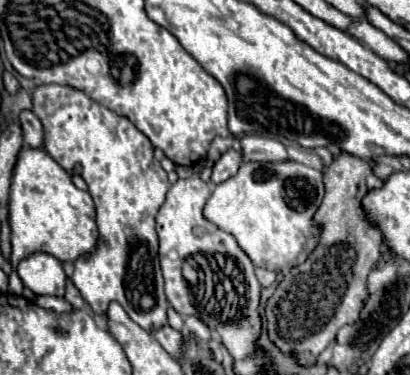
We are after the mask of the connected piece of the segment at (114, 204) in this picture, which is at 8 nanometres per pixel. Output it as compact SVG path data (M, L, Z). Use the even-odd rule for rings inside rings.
M40 85L34 93L34 109L38 119L44 125L44 145L48 155L70 175L80 175L88 183L88 193L96 205L96 223L100 231L100 243L96 253L86 259L74 261L74 275L72 283L78 287L84 301L92 307L92 311L100 317L106 317L108 305L112 301L120 303L124 311L130 315L134 323L138 323L146 331L156 331L168 325L166 309L168 299L164 293L164 277L160 271L158 261L158 235L156 235L156 215L166 199L166 191L170 187L166 171L160 163L152 157L152 143L126 119L110 109L102 107L100 103L92 101L86 93L76 91L64 85ZM100 117L100 141L74 141L88 137L88 127L94 127Z

